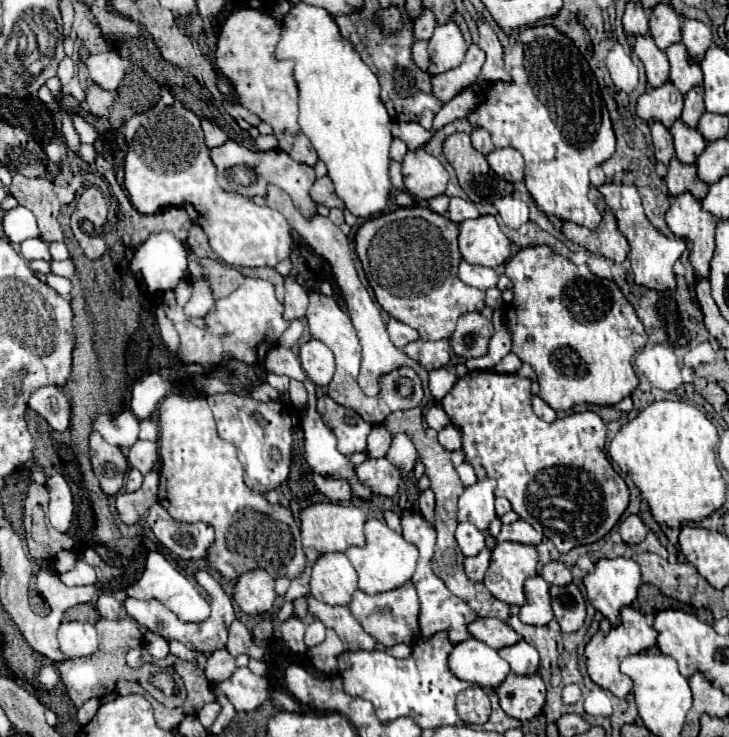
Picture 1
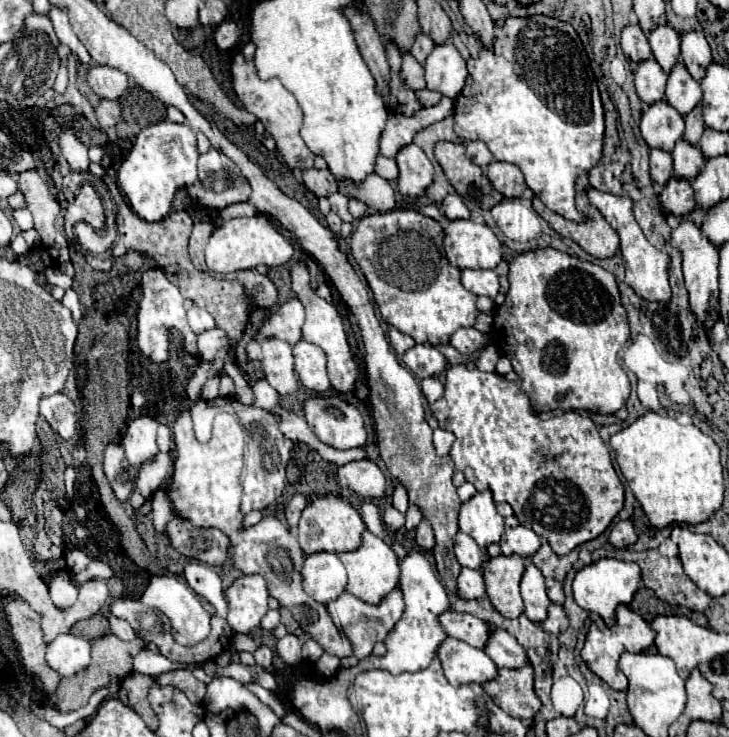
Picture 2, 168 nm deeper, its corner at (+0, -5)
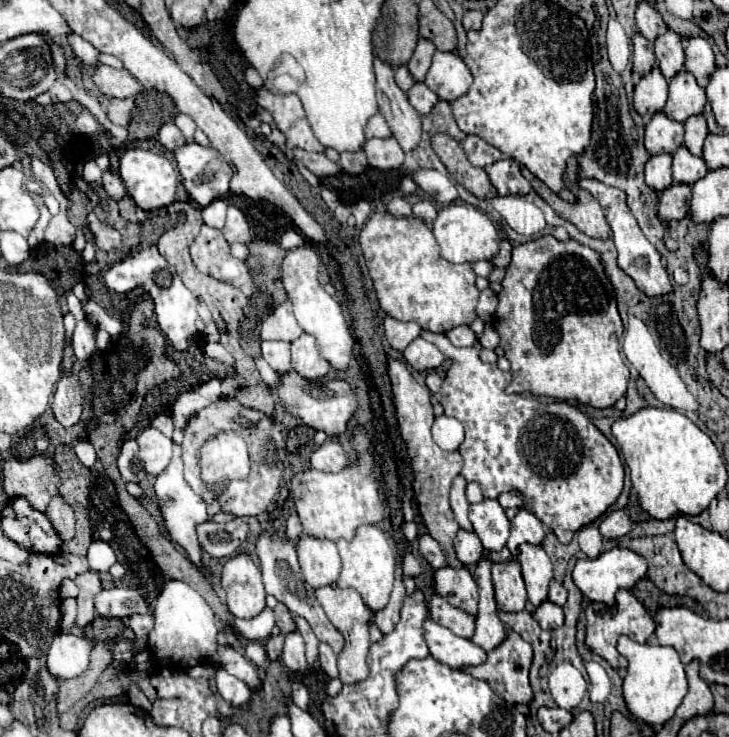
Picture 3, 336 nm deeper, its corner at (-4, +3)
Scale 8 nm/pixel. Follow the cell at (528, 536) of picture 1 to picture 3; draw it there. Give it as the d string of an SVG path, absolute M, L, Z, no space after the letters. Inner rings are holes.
M519 509L517 515L511 521L511 537L509 537L509 551L513 553L513 557L517 555L517 547L523 543L533 543L539 545L545 537L545 527L543 523L527 509Z

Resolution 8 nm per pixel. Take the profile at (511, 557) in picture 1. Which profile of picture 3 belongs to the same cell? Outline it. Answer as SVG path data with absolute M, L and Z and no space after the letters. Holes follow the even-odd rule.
M517 561L492 563L491 574L497 609L507 613L523 611L527 603L527 591L525 591L519 563Z

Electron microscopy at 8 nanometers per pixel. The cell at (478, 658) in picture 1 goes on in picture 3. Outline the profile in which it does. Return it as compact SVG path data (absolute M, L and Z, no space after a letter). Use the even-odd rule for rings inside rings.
M425 619L423 631L433 659L451 669L461 669L465 665L481 665L487 659L481 647L477 647L469 639L457 637L447 627L441 627L431 619Z

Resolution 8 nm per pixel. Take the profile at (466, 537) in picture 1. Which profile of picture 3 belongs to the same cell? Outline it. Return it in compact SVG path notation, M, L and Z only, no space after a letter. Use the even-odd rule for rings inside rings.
M461 529L455 537L455 553L463 565L475 565L483 557L483 545L475 533Z

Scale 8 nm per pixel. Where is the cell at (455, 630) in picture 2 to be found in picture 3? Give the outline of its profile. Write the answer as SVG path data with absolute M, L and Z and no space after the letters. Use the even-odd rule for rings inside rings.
M433 595L429 599L429 617L435 619L435 623L451 629L455 635L469 639L475 631L475 617L449 605L443 597Z

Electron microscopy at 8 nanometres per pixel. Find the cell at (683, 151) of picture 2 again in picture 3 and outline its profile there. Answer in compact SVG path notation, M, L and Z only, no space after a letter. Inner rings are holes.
M679 147L673 153L673 181L675 183L697 183L707 175L707 165L701 157L693 157L687 147Z

